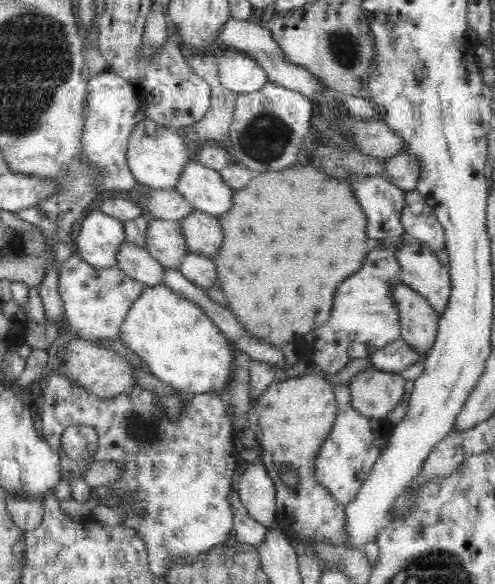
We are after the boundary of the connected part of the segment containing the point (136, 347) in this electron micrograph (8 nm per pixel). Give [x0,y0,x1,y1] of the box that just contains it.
[120,284,234,394]

